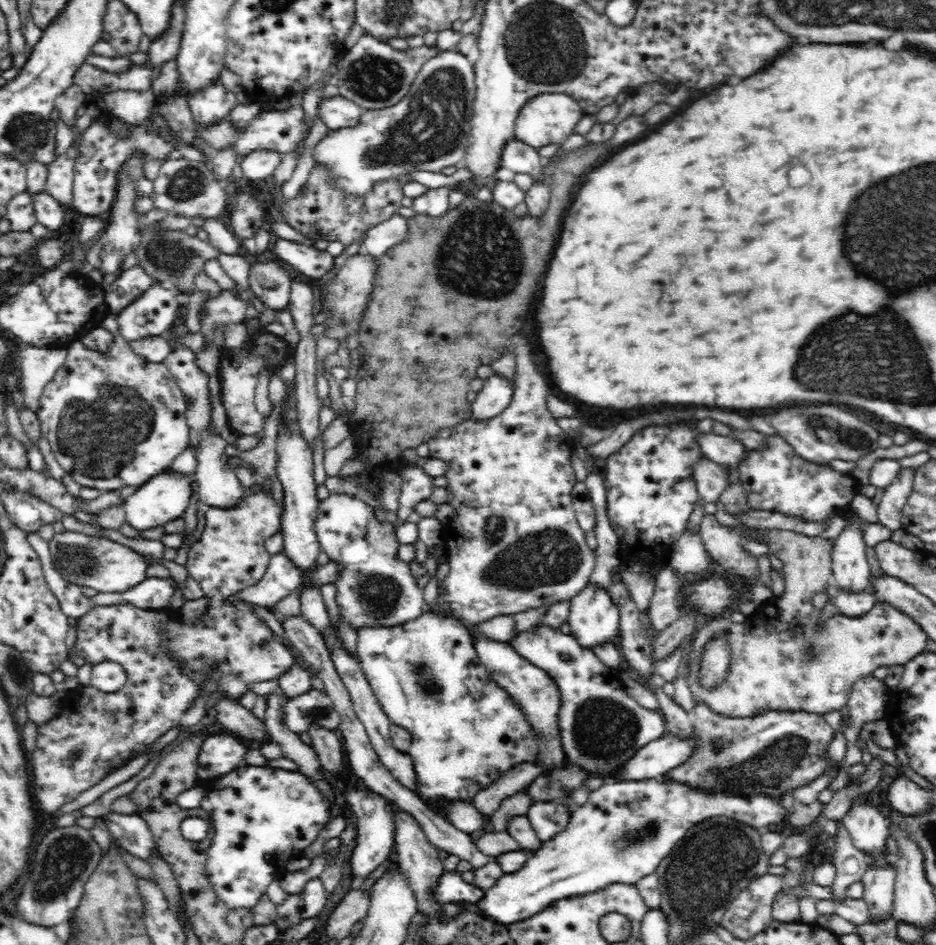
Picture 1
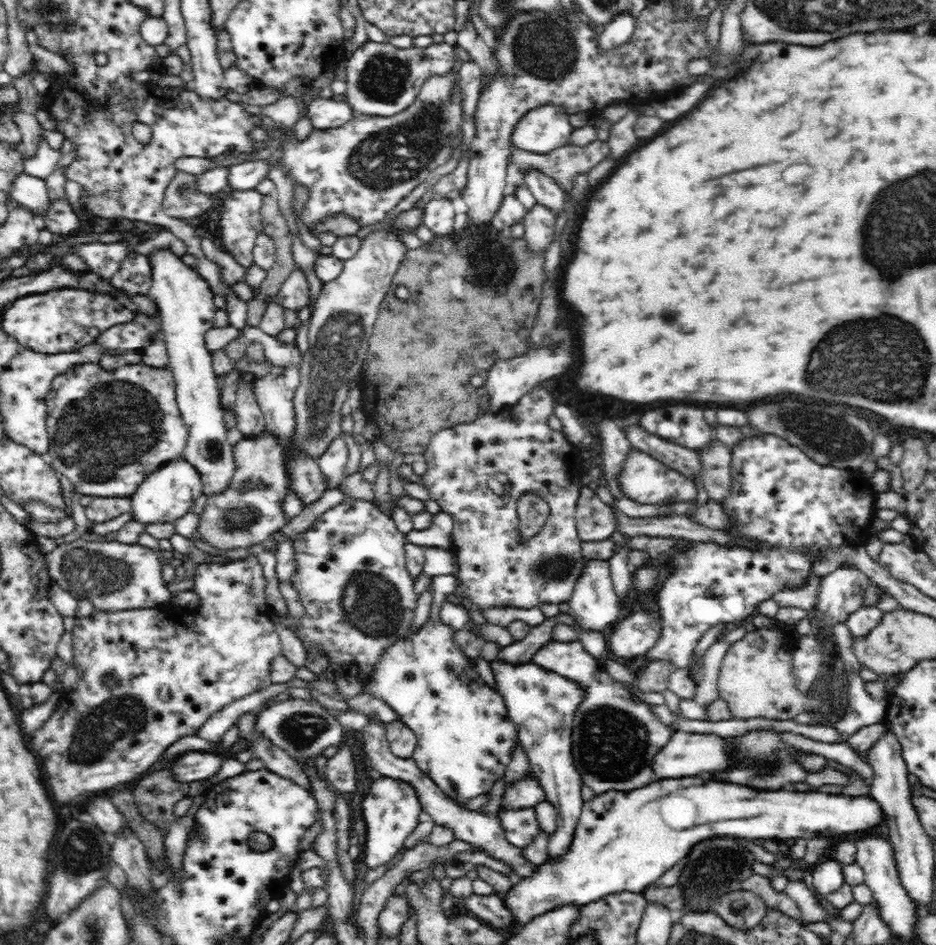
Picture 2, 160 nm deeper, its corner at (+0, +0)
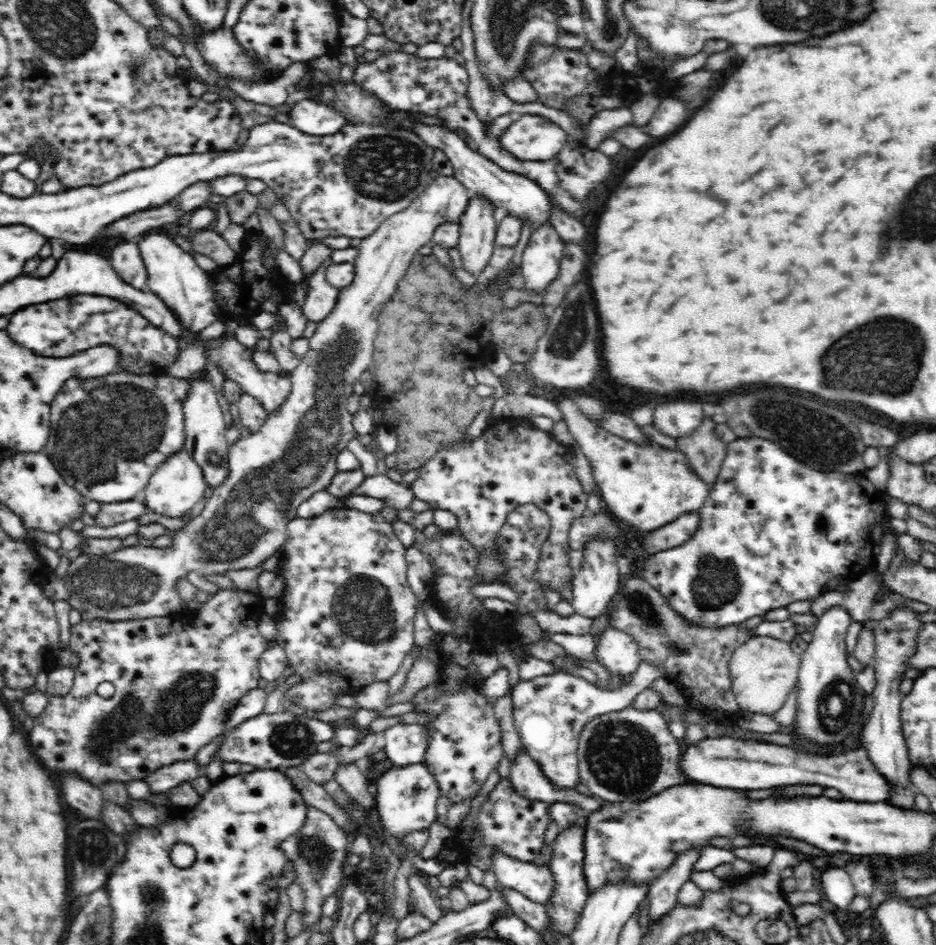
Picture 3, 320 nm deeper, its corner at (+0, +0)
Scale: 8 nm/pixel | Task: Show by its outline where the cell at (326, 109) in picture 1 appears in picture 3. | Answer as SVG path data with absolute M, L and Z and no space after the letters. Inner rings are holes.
M302 99L294 103L285 113L289 117L288 122L307 135L333 135L345 125L342 115L310 99Z

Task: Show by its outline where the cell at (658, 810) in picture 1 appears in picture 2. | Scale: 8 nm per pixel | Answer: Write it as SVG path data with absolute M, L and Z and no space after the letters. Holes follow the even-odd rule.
M693 776L693 777L678 777L678 778L667 778L667 779L658 779L649 785L645 785L642 788L634 789L634 792L616 792L610 791L606 793L599 794L595 796L589 802L586 802L583 805L581 815L578 819L578 824L575 825L575 831L571 839L570 848L562 857L558 858L548 858L545 863L535 869L535 872L531 874L530 877L524 877L517 882L514 882L504 894L503 902L504 906L507 907L507 910L512 912L512 918L515 919L515 922L518 923L518 926L525 925L529 923L534 916L540 916L545 912L552 911L553 908L562 907L566 904L578 904L580 907L582 905L593 903L594 901L600 900L605 896L608 896L610 893L615 892L643 892L648 886L656 882L662 874L667 870L670 870L673 866L676 866L682 858L686 858L687 854L694 848L694 845L697 845L703 840L710 840L713 837L738 837L739 839L773 839L773 840L784 840L786 842L791 842L791 840L796 839L808 839L814 837L824 837L834 843L837 842L840 838L850 838L853 836L858 836L858 833L869 833L870 829L875 829L882 826L884 821L884 814L882 808L879 807L878 802L873 800L871 797L856 797L856 796L845 796L842 795L832 795L825 794L824 792L814 791L805 791L799 792L794 790L794 788L785 787L780 790L774 791L761 791L756 792L755 788L750 788L749 786L738 786L738 784L726 784L720 780L715 780L714 778L707 778L704 776Z

